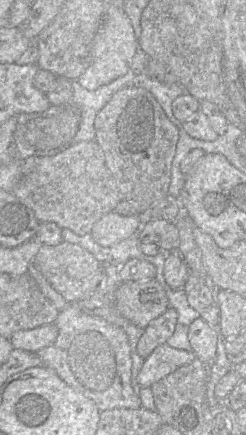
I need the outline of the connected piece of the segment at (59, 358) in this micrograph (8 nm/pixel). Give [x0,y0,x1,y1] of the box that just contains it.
[36,302,142,412]

